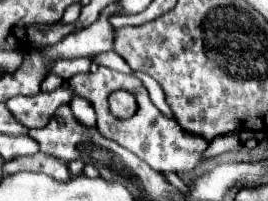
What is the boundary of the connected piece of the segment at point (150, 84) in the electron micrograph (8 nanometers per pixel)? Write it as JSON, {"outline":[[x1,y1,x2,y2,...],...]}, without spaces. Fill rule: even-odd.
{"outline":[[134,72,134,75,141,80,155,106,157,106,157,108,168,118,175,119,172,110,166,102,161,86,153,78,145,73]]}

